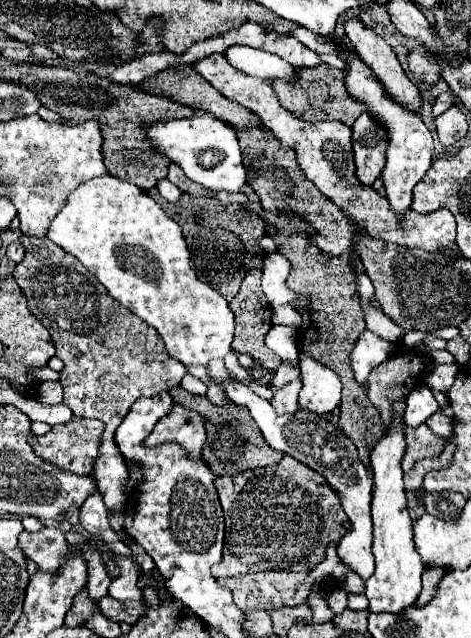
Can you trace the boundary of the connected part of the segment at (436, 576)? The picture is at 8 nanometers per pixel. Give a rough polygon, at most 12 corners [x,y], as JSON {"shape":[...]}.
{"shape":[[426,567],[416,605],[426,605],[436,593],[436,583],[446,573],[441,567]]}

